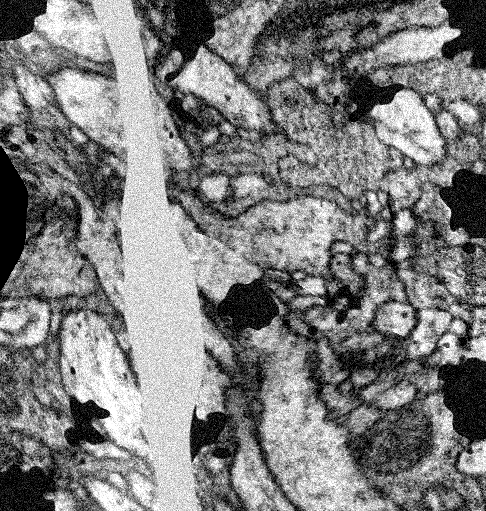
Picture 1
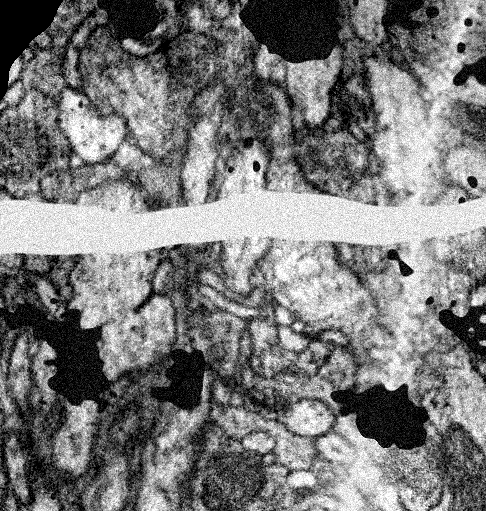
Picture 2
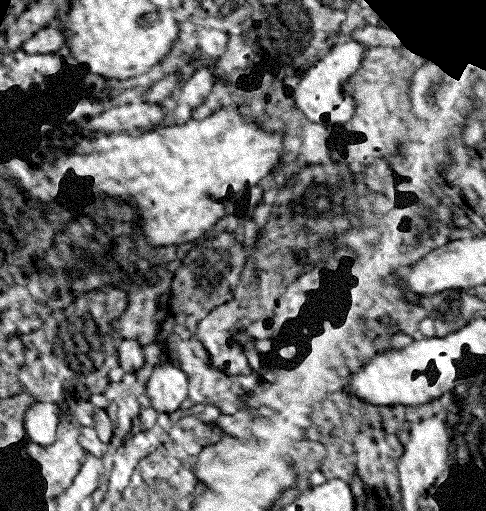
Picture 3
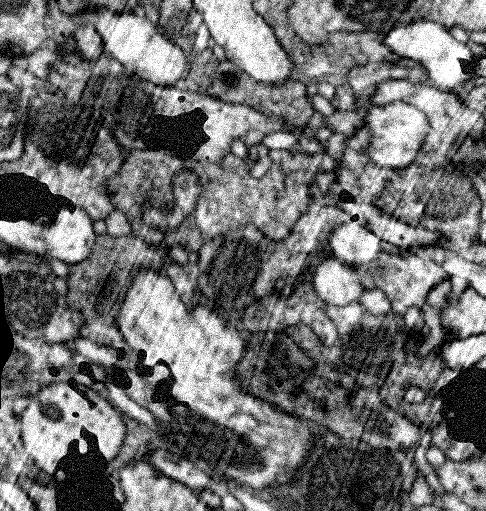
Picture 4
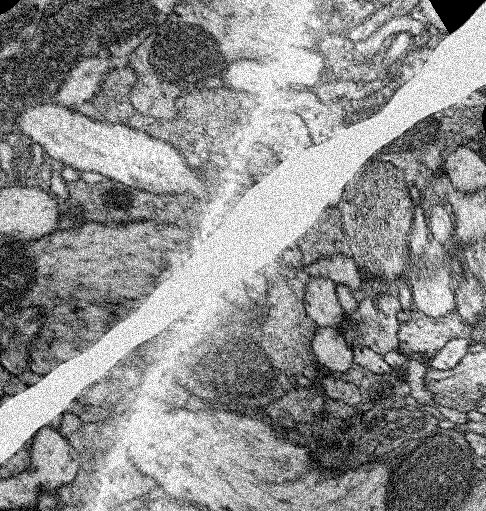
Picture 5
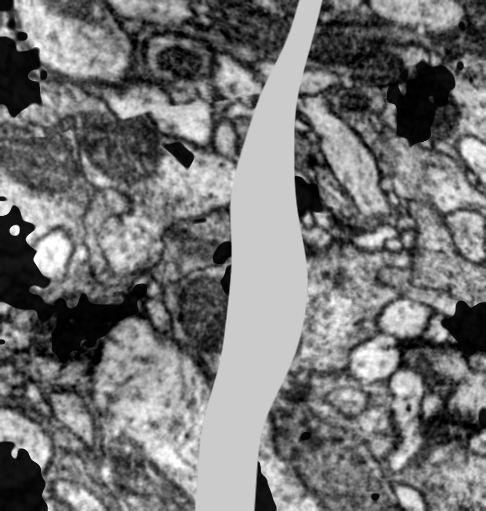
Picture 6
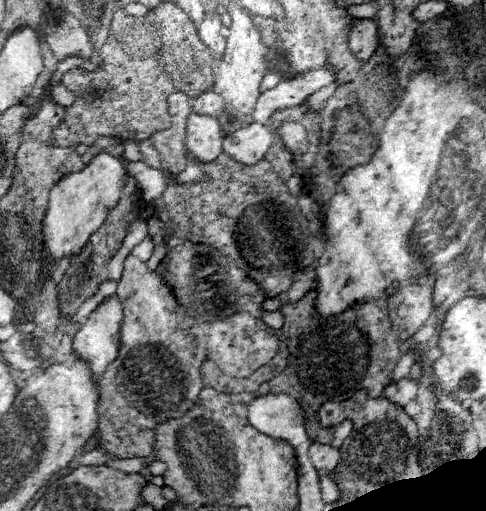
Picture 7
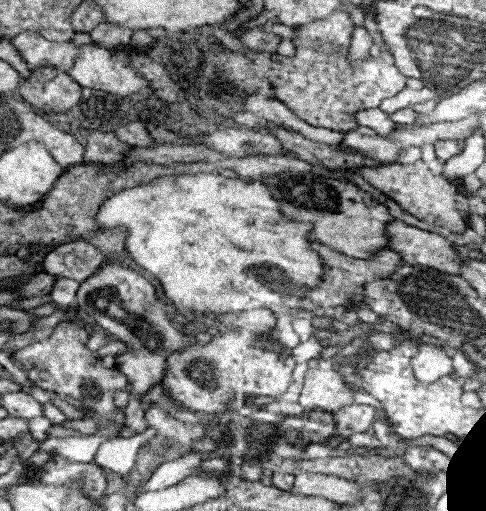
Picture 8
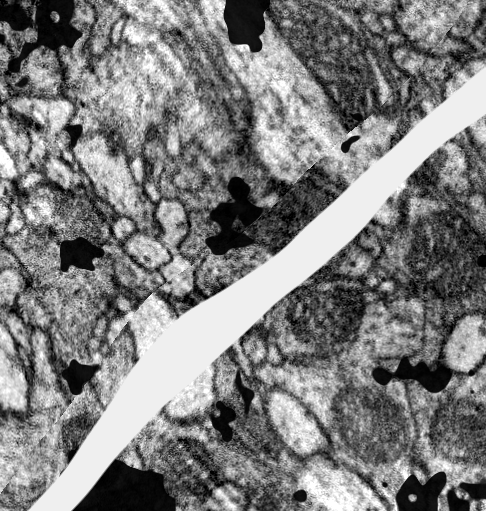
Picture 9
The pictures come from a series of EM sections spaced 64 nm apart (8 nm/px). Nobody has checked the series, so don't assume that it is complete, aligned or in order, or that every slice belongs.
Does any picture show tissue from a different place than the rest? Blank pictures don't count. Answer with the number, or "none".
8

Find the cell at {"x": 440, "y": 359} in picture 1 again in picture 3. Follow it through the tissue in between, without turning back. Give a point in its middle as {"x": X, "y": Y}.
{"x": 147, "y": 419}

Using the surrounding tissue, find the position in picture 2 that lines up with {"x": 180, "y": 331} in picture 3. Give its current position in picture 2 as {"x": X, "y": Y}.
{"x": 257, "y": 384}

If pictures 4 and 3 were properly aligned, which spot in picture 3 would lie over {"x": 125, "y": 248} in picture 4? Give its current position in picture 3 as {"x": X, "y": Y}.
{"x": 291, "y": 150}

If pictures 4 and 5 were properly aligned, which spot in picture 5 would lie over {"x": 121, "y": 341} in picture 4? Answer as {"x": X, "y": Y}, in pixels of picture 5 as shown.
{"x": 138, "y": 483}

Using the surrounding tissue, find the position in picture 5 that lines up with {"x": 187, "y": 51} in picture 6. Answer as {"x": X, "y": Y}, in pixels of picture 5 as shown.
{"x": 19, "y": 139}

